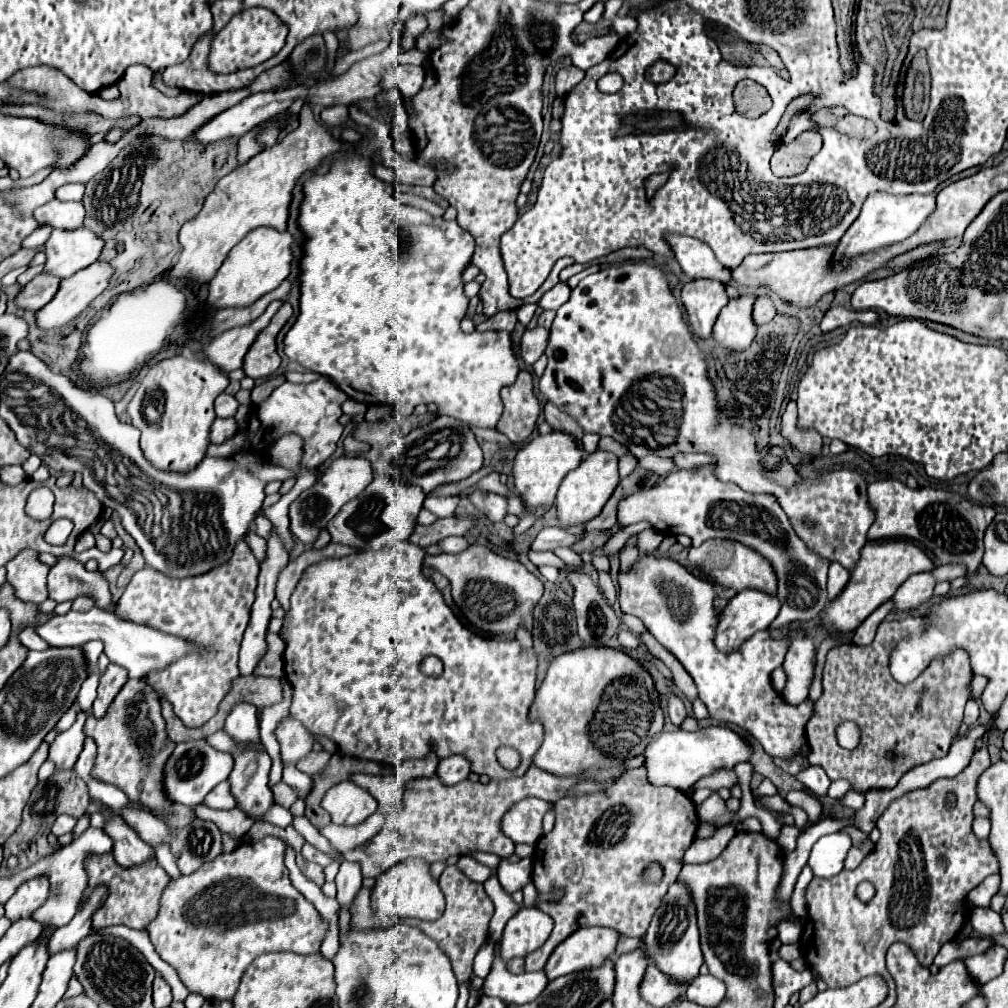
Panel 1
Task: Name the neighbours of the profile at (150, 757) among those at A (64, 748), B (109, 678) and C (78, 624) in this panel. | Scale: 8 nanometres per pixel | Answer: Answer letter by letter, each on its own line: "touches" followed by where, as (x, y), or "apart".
A: touches (83, 725)
B: touches (110, 703)
C: touches (137, 677)

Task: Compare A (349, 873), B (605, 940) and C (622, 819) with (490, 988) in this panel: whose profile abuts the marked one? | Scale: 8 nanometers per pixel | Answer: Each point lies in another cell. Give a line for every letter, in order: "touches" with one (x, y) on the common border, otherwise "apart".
A: apart
B: touches (546, 975)
C: touches (533, 971)

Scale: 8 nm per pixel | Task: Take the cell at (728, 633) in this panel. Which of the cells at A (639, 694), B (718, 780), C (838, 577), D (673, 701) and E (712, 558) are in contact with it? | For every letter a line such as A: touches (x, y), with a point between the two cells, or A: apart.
A: apart
B: apart
C: apart
D: apart
E: touches (758, 590)

